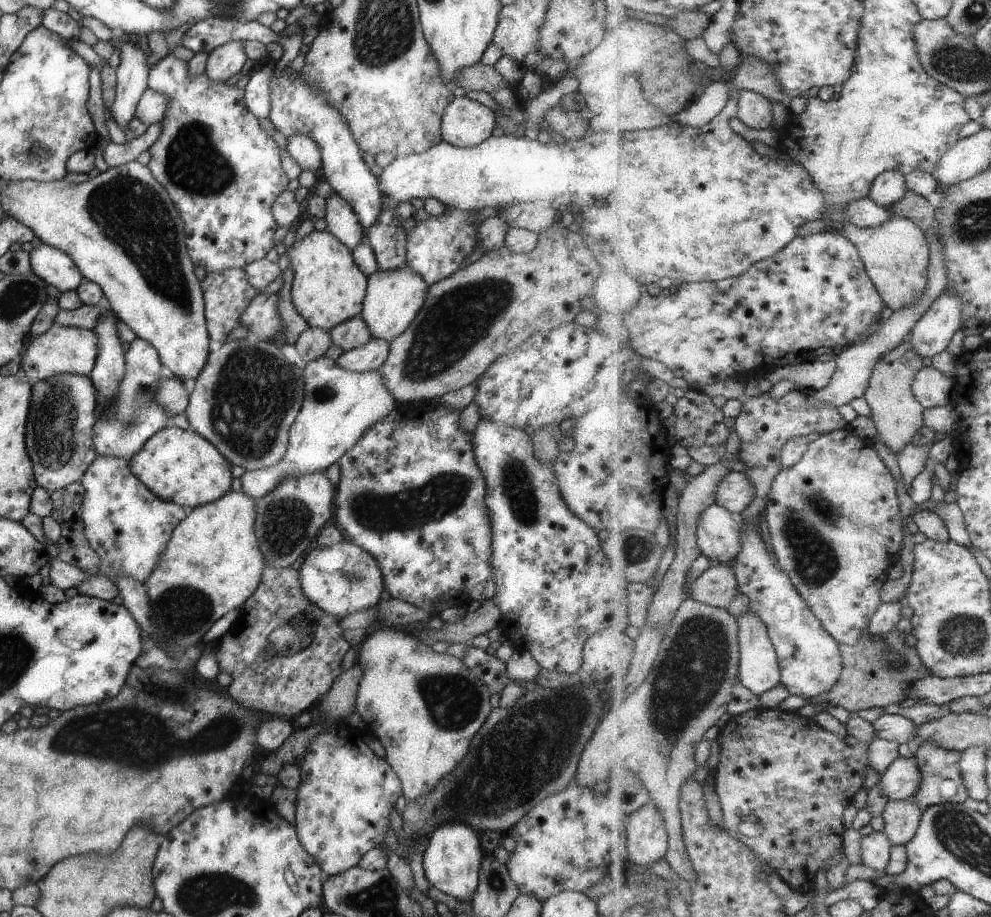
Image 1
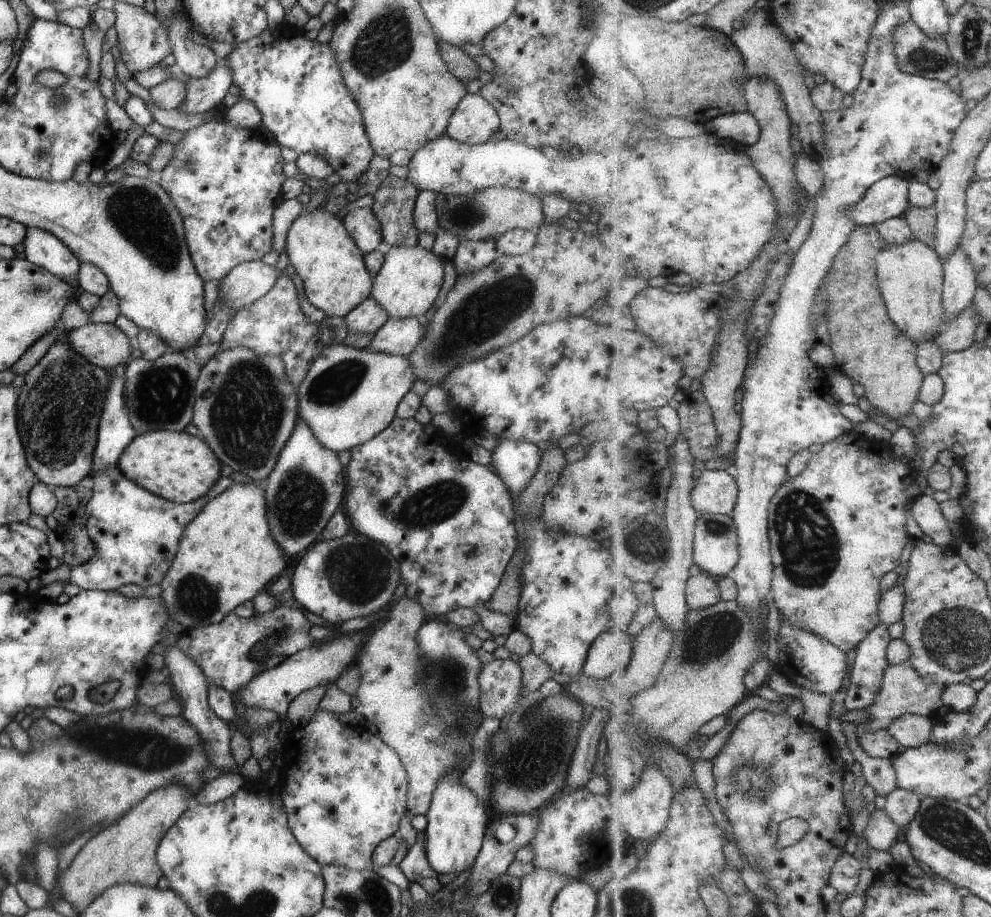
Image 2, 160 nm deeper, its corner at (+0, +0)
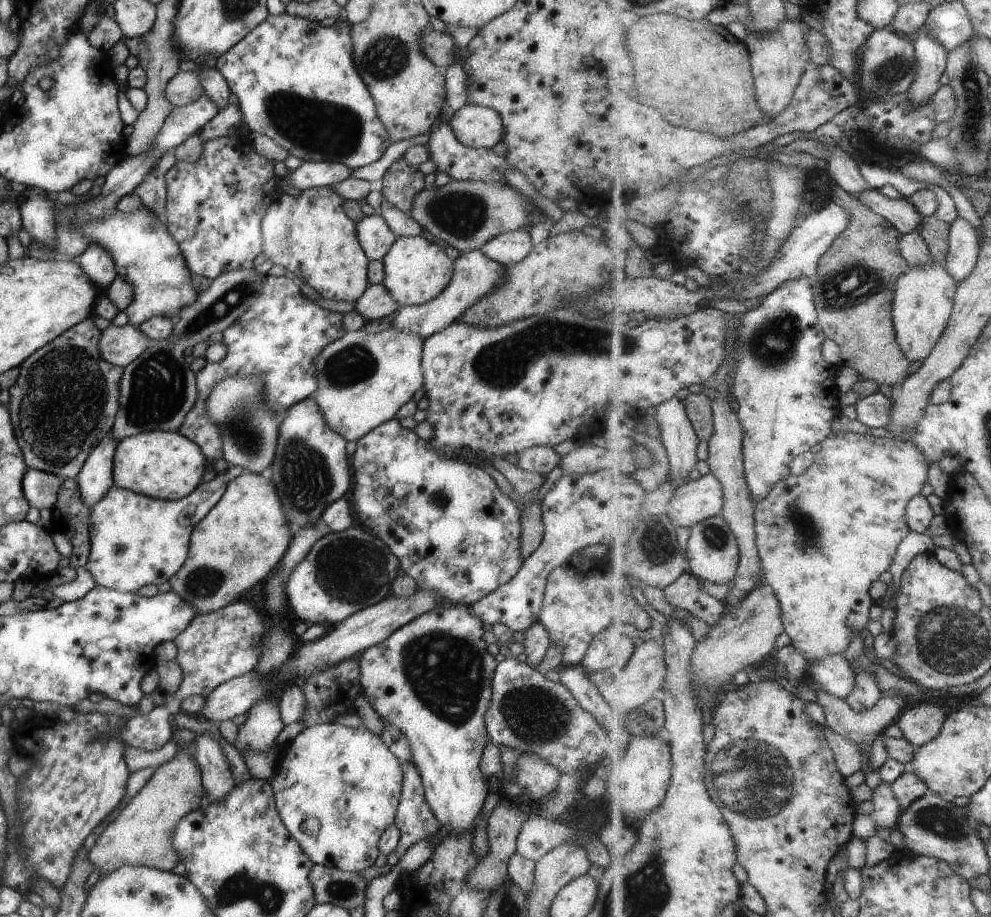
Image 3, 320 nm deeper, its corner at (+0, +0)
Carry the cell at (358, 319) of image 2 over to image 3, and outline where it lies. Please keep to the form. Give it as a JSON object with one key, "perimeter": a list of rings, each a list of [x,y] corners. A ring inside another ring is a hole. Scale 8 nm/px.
{"perimeter":[[[378,283],[369,285],[359,296],[353,311],[359,314],[365,322],[371,322],[371,320],[379,320],[379,318],[394,314],[399,308],[399,304],[395,304],[393,298],[387,294],[387,290],[383,290],[381,283]]]}

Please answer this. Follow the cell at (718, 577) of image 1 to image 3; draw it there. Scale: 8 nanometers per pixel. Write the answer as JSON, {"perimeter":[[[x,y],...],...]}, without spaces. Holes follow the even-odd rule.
{"perimeter":[[[685,572],[664,592],[659,592],[669,605],[679,607],[705,622],[717,626],[725,612],[725,602],[714,598],[705,590],[703,581],[695,574]]]}

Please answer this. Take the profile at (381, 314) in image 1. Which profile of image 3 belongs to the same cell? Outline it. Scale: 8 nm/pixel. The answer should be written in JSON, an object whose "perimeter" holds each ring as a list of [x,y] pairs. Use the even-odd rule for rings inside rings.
{"perimeter":[[[397,237],[387,253],[380,259],[383,264],[381,286],[400,307],[421,306],[433,300],[448,285],[452,276],[452,260],[443,252],[438,241],[429,242],[422,237]]]}

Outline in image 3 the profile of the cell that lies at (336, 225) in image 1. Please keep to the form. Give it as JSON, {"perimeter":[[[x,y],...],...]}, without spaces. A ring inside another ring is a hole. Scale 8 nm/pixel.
{"perimeter":[[[378,213],[361,216],[361,220],[357,220],[354,226],[356,240],[368,261],[381,259],[397,238]]]}

